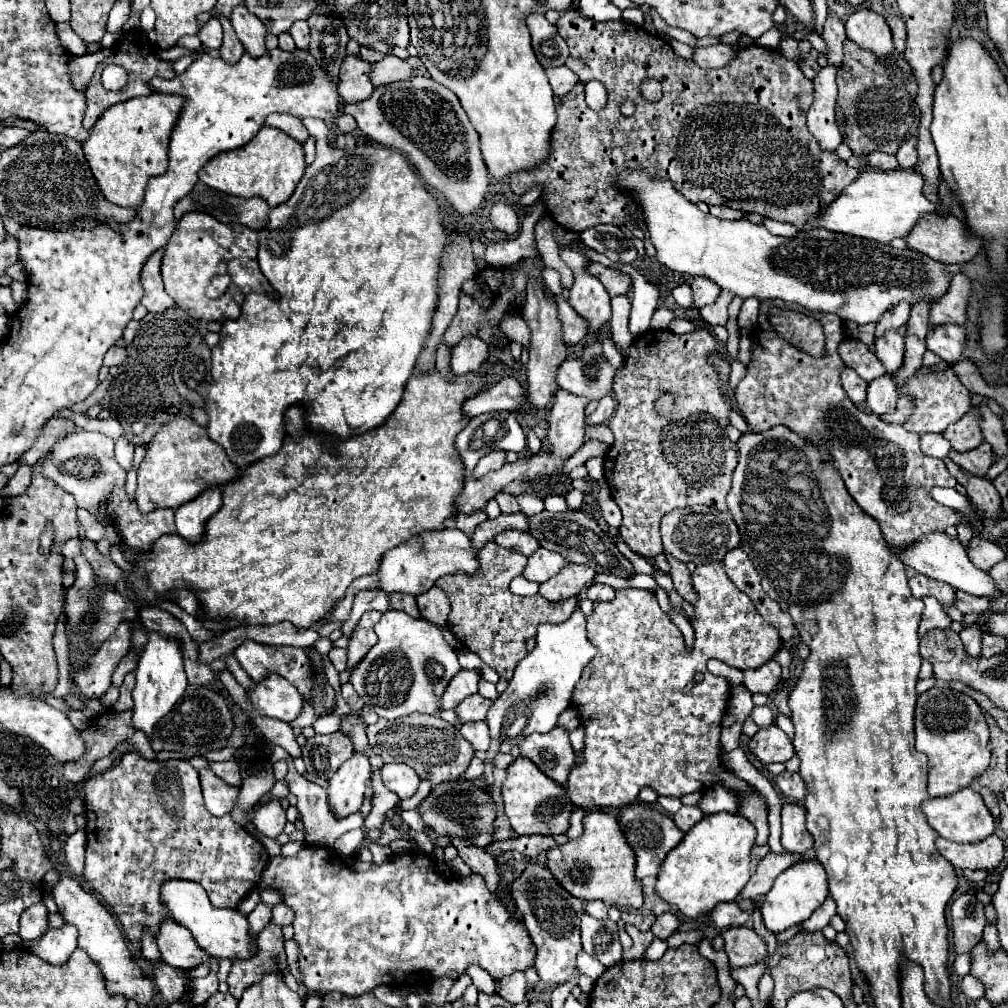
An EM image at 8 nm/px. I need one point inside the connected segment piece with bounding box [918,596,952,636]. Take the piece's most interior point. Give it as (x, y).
(933, 616)

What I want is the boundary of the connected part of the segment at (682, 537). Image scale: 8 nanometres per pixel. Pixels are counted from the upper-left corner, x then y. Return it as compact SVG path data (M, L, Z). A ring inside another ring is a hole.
M700 504L690 508L676 508L664 514L660 520L660 534L662 534L664 548L684 564L688 562L708 564L708 562L722 560L728 550L740 544L740 534L730 512L720 512L716 508L708 508Z

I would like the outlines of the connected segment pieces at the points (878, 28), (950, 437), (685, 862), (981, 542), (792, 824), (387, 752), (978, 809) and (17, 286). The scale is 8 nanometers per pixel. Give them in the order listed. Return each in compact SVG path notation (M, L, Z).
M860 8L846 20L846 34L860 48L870 50L878 60L890 58L894 52L894 42L890 34L890 26L884 16L874 10Z
M972 408L956 424L950 424L942 434L952 444L952 450L956 450L956 452L968 452L968 450L980 446L982 444L982 432L978 426L976 408Z
M728 812L704 816L660 864L656 894L688 918L708 914L720 902L736 900L750 880L750 848L754 840L756 830L744 816Z
M976 534L970 544L968 544L968 556L972 560L972 564L980 570L990 570L994 564L998 564L1000 560L1006 558L1004 550L1000 546L996 546L994 542L990 542L986 536Z
M798 802L782 804L782 846L786 852L808 854L814 846L814 838L806 828L806 808Z
M408 714L396 720L380 718L378 724L367 726L368 742L384 762L404 762L416 770L420 780L428 780L432 784L442 784L448 780L458 780L474 756L474 748L460 736L460 730L438 716L424 714Z
M962 788L956 794L950 794L948 798L930 798L922 804L922 810L928 818L928 824L946 840L958 842L958 844L976 844L988 836L994 834L996 830L996 820L988 812L982 796L974 792L972 788Z
M13 280L11 284L12 296L18 307L26 304L27 294L28 294L28 284L27 282L20 282Z

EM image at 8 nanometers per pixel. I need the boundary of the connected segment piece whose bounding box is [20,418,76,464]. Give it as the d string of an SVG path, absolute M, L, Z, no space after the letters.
M52 418L52 420L40 430L40 436L36 438L34 448L30 448L30 450L20 458L20 464L36 464L38 458L42 458L42 456L54 446L54 442L58 442L58 440L64 438L66 434L72 434L74 430L76 430L74 420L68 420L68 418Z

